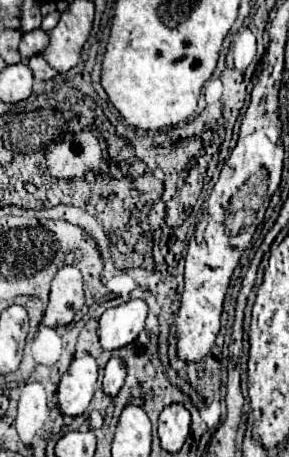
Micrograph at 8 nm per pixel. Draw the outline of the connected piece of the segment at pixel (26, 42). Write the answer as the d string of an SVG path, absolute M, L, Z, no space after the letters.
M33 29L29 33L23 33L21 45L19 45L19 55L21 55L21 59L31 59L33 55L39 55L47 45L49 45L49 35L41 29Z

